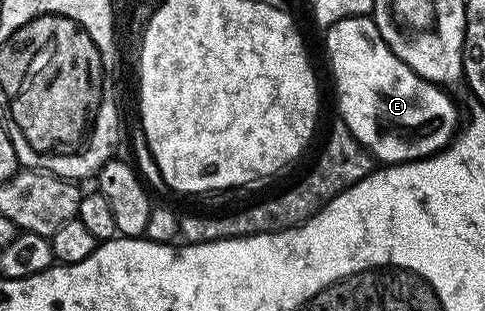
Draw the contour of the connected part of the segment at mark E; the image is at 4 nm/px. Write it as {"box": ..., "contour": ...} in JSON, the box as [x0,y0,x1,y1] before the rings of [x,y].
{"box":[325,16,459,166],"contour":[[[349,16],[325,32],[341,123],[375,161],[389,166],[424,160],[454,139],[459,109],[456,104],[454,109],[449,91],[417,76],[384,42],[370,16]]]}

